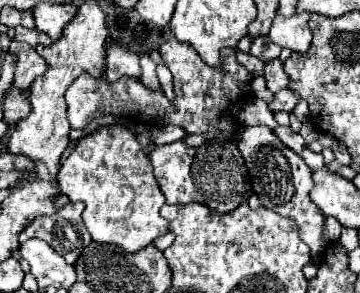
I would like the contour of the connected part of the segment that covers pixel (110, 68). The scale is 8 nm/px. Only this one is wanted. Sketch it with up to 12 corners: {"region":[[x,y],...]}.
{"region":[[123,45],[107,51],[107,81],[139,77],[139,55]]}

